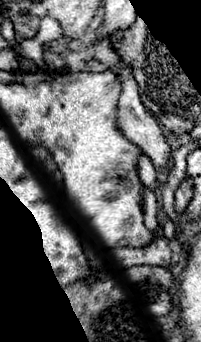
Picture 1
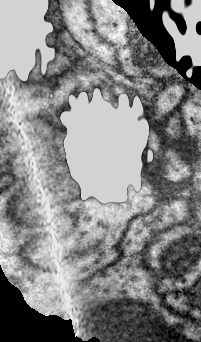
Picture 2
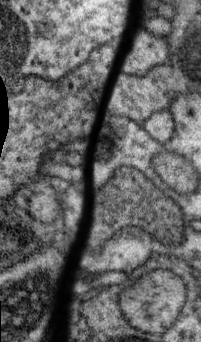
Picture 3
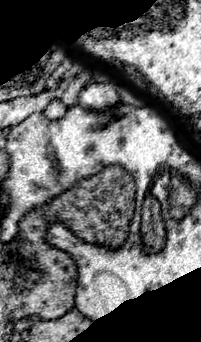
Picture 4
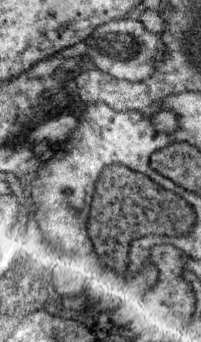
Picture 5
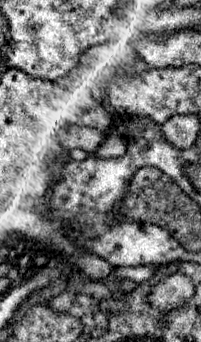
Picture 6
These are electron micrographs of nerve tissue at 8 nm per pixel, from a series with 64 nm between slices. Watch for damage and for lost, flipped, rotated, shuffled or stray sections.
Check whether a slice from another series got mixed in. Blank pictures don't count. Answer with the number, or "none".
none

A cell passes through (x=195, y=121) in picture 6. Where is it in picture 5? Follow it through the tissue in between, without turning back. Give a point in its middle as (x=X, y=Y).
(x=165, y=121)

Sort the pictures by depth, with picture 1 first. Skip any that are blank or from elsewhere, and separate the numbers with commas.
1, 4, 2, 5, 3, 6

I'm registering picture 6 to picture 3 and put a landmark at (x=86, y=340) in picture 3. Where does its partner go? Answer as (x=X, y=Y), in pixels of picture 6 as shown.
(x=101, y=335)

